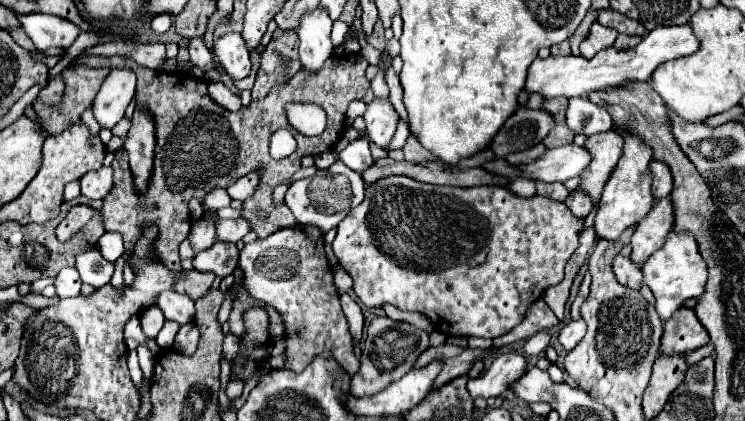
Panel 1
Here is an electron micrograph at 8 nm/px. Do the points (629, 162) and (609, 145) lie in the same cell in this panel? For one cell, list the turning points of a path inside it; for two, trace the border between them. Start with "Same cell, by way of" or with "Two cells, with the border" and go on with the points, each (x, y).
Two cells, with the border (599, 204), (603, 188), (622, 154), (623, 137), (613, 129)

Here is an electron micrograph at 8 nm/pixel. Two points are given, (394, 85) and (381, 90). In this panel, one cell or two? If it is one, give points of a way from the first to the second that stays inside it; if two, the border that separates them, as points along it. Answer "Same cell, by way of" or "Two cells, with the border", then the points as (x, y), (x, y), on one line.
Two cells, with the border (383, 55), (384, 61), (386, 61), (387, 65), (387, 69), (385, 72), (385, 80), (387, 81), (387, 86), (389, 87), (389, 98)

